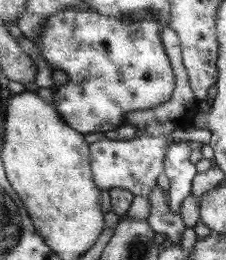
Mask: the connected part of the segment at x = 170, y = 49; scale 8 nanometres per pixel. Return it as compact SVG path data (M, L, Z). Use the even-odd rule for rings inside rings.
M163 24L160 32L162 46L166 56L172 65L173 74L176 77L176 86L168 100L155 107L127 112L125 122L140 131L140 136L132 140L111 141L103 139L98 143L90 144L90 169L93 170L93 182L102 190L119 188L131 192L133 196L148 197L152 188L156 186L156 177L163 172L164 154L167 143L164 135L172 131L192 126L192 116L196 108L197 100L190 90L189 77L182 64L181 43L174 29Z

